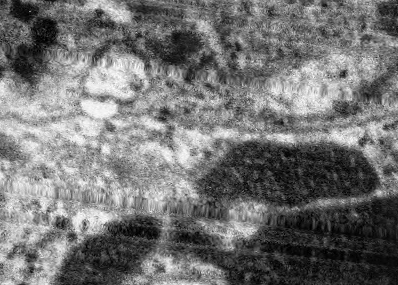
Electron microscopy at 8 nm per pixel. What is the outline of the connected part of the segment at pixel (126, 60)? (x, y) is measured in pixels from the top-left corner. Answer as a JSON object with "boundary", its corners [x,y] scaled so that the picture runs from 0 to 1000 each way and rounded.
{"boundary":[[[271,154],[236,211],[236,225],[226,232],[221,260],[216,260],[216,288],[211,288],[211,316],[221,337],[276,337],[291,344],[302,358],[332,358],[337,344],[367,330],[377,316],[382,288],[372,267],[372,218],[342,189],[332,168],[322,161],[291,161],[291,154]]]}

